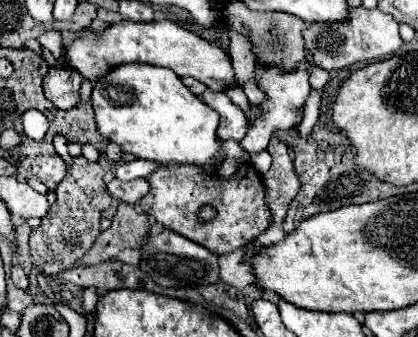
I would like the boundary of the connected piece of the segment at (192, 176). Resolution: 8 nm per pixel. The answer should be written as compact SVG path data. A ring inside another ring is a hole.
M252 161L242 163L240 171L236 171L230 179L214 179L214 175L206 175L206 171L198 171L198 167L190 165L160 167L150 175L148 183L150 193L140 201L144 213L216 255L224 255L252 243L272 223L270 209L266 207L266 187ZM204 205L216 209L214 219L198 219L198 211Z

